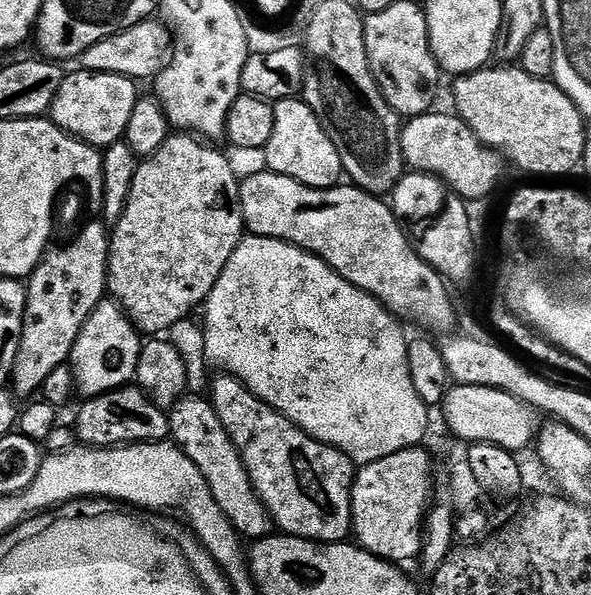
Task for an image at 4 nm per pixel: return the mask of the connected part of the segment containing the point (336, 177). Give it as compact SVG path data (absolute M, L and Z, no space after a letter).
M294 97L283 98L274 103L274 107L273 136L269 136L265 147L266 169L281 176L289 176L309 188L318 190L327 190L331 186L340 185L344 177L341 156L310 106L298 97Z

